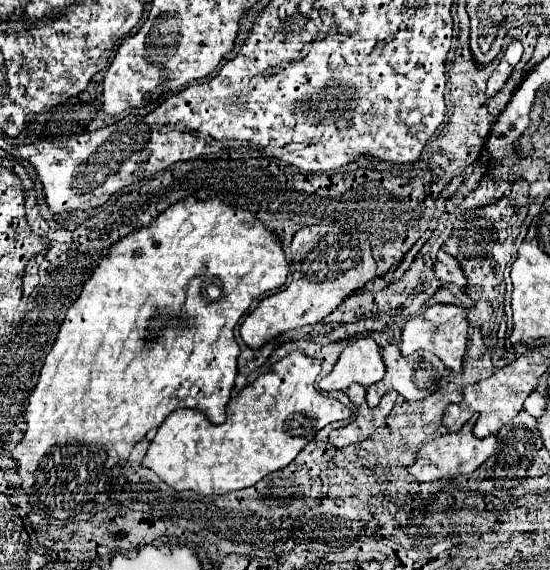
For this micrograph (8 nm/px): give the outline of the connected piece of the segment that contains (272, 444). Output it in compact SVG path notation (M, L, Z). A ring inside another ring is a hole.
M293 351L281 361L277 361L269 373L259 375L253 383L243 387L241 393L227 403L227 421L223 425L213 425L203 411L175 409L157 429L157 435L149 445L143 465L155 471L167 485L171 485L177 491L189 489L201 495L211 495L211 493L221 495L255 485L267 473L287 467L325 425L351 417L349 407L345 407L337 399L321 395L315 389L313 383L319 373L321 373L321 363L317 359Z

